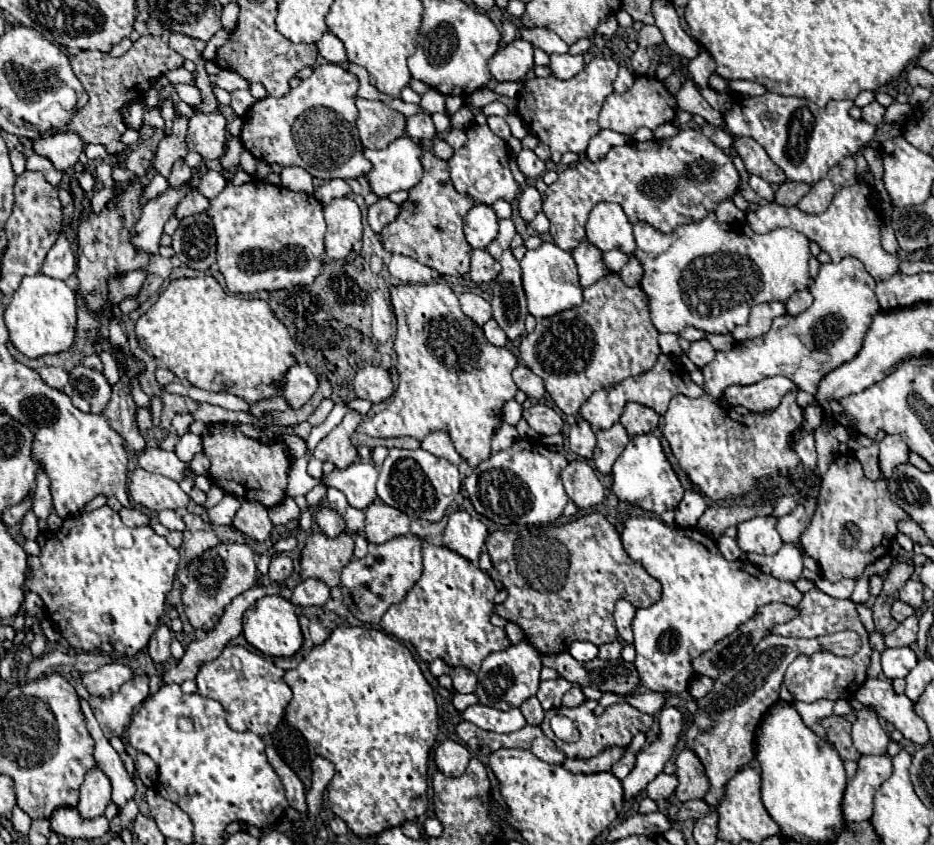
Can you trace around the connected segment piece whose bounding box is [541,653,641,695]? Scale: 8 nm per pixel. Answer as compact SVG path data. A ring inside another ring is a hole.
M555 653L555 655L543 655L541 663L545 667L555 669L569 683L577 683L581 687L595 685L603 693L629 695L641 685L635 665L625 663L623 659L619 659L613 665L601 659L593 659L585 667L577 663L569 653Z

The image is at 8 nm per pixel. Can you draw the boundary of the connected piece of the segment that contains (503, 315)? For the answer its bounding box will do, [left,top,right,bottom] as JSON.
[491,249,529,341]

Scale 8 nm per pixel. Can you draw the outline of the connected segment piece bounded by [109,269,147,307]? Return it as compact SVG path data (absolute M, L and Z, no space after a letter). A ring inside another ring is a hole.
M139 269L139 271L131 271L125 273L121 277L113 277L109 279L109 301L113 307L117 307L125 297L137 293L141 289L141 285L147 279L147 271Z

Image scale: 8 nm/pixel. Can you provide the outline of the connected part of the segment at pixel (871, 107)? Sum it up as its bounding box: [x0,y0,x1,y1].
[861,101,885,127]

